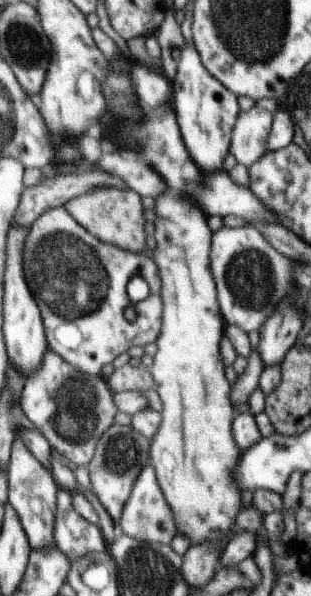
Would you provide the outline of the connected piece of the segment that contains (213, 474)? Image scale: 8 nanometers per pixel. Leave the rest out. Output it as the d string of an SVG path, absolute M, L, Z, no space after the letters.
M161 195L155 201L157 221L151 226L157 241L155 263L159 265L162 281L163 329L157 339L157 355L149 375L163 402L163 421L151 443L151 463L155 465L159 485L171 505L177 529L187 535L191 543L215 543L225 537L237 515L241 513L241 491L235 485L235 467L242 454L235 443L232 425L238 411L230 398L231 386L225 378L226 365L223 363L220 345L224 336L224 319L217 303L217 291L212 269L209 267L211 231L203 217L203 211L191 209L187 201L171 195Z

